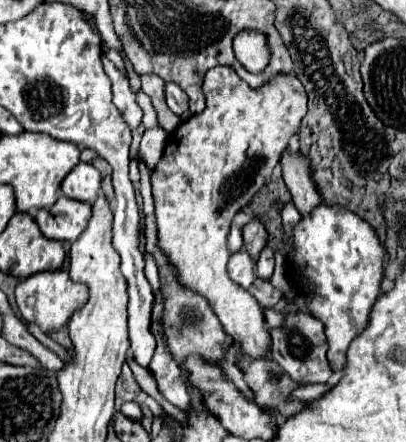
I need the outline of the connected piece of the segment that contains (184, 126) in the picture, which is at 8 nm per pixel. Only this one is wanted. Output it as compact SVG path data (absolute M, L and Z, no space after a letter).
M214 67L206 73L202 85L206 97L206 109L182 121L176 131L168 135L166 151L150 175L152 197L156 207L156 227L158 245L166 255L168 265L176 271L180 285L204 295L214 313L218 315L224 331L234 339L234 345L252 359L266 359L272 345L270 329L266 327L264 313L258 301L240 285L236 285L228 273L226 263L230 251L226 247L226 235L234 215L252 201L262 185L268 183L274 167L278 165L282 153L288 147L292 135L298 133L300 121L306 115L306 91L296 75L276 75L264 83L264 87L248 87L232 67Z

